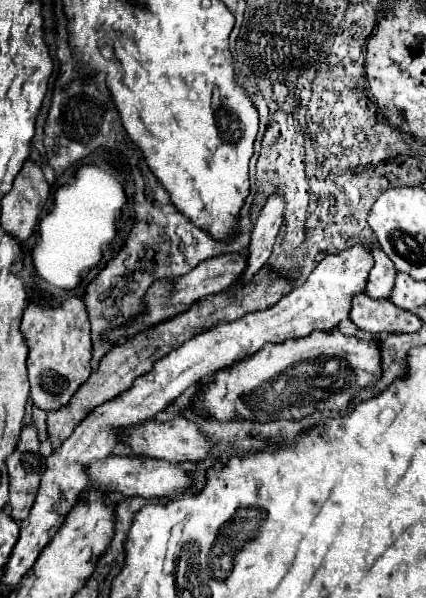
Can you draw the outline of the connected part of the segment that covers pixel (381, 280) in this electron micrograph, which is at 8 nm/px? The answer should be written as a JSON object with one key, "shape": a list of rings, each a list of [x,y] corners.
{"shape":[[[378,243],[372,247],[372,253],[374,253],[376,263],[374,263],[370,277],[368,277],[366,295],[370,295],[372,299],[386,299],[394,287],[394,275],[398,271],[396,271],[394,263],[390,263],[390,259],[378,247]]]}

